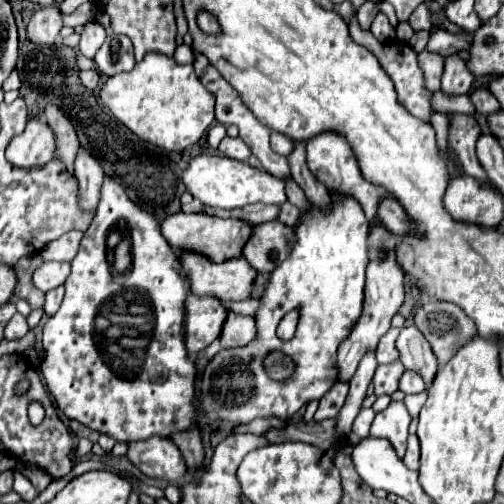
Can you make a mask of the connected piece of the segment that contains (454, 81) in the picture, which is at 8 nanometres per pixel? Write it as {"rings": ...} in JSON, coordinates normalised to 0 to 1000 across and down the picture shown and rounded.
{"rings":[[[905,107],[885,115],[881,147],[877,147],[877,183],[889,190],[913,190],[929,187],[937,175],[940,151],[921,131],[921,119],[913,119]]]}

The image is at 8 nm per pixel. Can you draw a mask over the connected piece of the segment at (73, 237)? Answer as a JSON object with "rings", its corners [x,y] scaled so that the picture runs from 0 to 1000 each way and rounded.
{"rings":[[[131,460],[127,468],[95,480],[87,488],[87,496],[79,496],[79,508],[87,520],[139,520],[151,500],[155,500],[155,484],[159,484],[163,460]]]}

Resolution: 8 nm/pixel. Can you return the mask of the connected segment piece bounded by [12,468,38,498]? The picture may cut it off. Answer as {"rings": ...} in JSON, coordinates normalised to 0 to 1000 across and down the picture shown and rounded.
{"rings":[[[28,929],[24,940],[32,940],[32,948],[28,948],[28,976],[36,976],[40,988],[71,988],[75,984],[71,968],[63,964],[63,956],[40,933]]]}

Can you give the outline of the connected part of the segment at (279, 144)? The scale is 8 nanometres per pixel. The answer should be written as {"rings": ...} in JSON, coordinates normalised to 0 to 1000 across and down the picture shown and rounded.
{"rings":[[[540,262],[536,290],[540,290],[540,298],[548,298],[548,306],[560,306],[560,310],[567,310],[567,313],[571,313],[571,306],[579,302],[579,282],[575,282],[567,270],[548,266],[548,262]]]}

